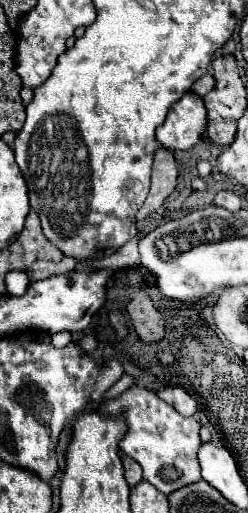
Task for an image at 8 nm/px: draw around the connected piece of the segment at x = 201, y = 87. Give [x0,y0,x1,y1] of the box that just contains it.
[192,72,216,98]

